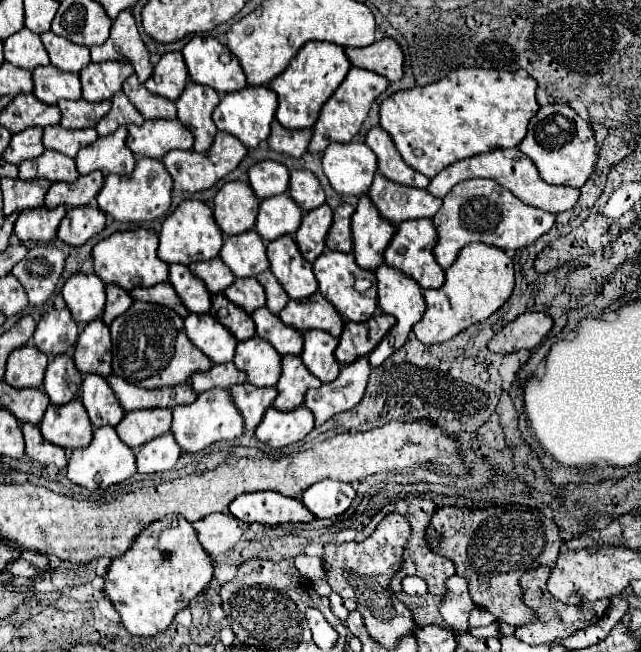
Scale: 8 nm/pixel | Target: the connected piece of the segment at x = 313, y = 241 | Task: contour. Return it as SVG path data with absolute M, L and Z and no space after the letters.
M325 203L313 211L309 211L303 217L303 223L299 227L299 231L295 233L295 241L299 245L301 255L313 263L325 249L325 235L331 227L331 207Z

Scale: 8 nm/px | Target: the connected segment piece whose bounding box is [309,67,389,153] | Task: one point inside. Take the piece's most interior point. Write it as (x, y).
(341, 118)

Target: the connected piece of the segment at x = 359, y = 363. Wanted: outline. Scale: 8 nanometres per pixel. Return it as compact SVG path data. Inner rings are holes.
M361 357L355 363L343 367L335 381L325 383L319 389L311 389L305 395L305 407L313 411L317 427L333 415L343 413L361 401L369 381L369 371L369 359Z

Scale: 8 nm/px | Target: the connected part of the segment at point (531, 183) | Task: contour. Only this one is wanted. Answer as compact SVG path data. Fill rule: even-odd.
M517 147L515 149L495 149L477 157L469 157L469 159L461 159L457 163L453 163L451 167L445 167L439 175L435 175L427 187L427 191L439 199L443 199L457 183L465 181L465 179L473 179L473 177L487 177L487 179L495 179L499 185L503 185L505 189L513 191L513 195L517 195L523 203L531 205L531 207L541 207L549 213L563 213L567 209L571 209L577 199L579 199L579 189L575 187L563 187L563 185L549 185L539 177L539 171L535 167L535 163L523 155Z

